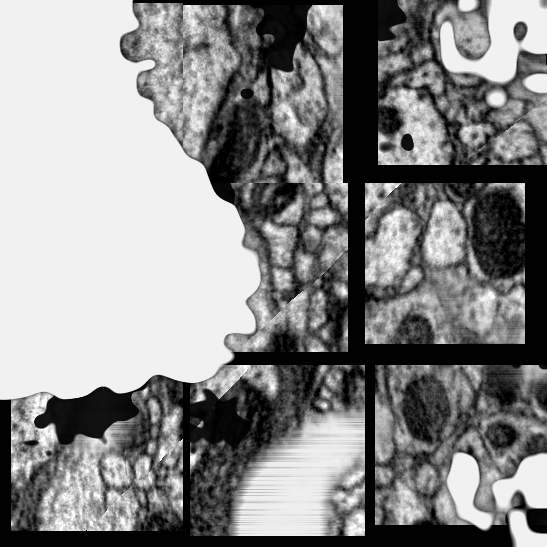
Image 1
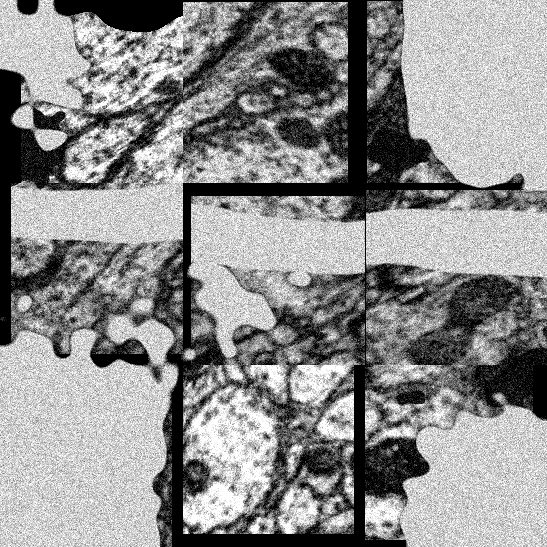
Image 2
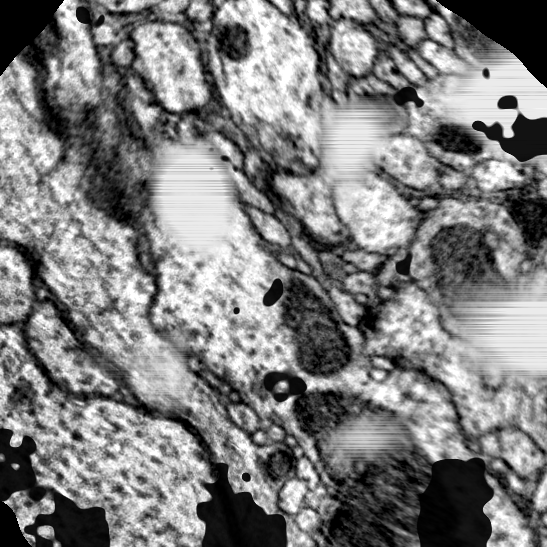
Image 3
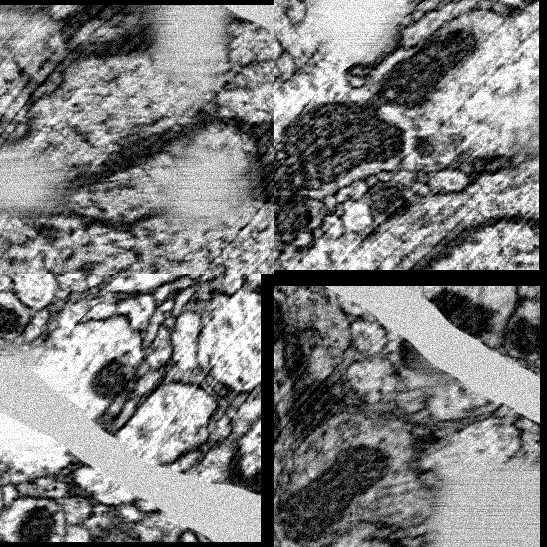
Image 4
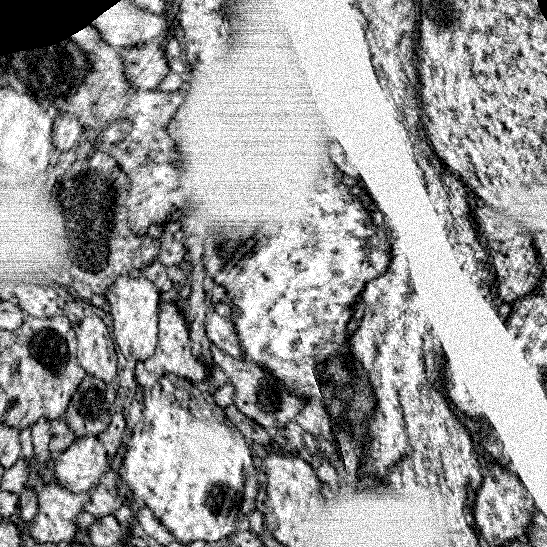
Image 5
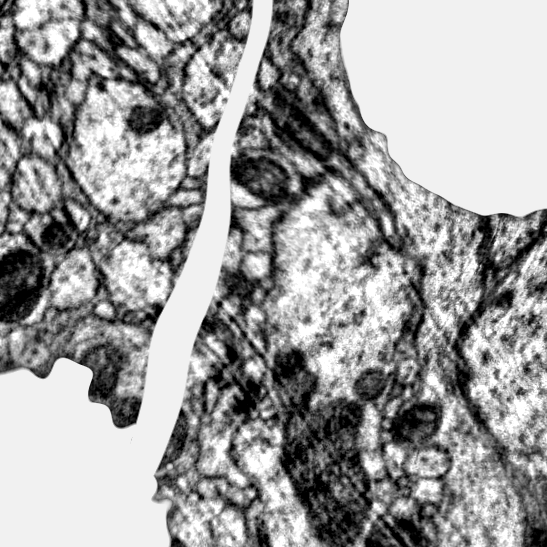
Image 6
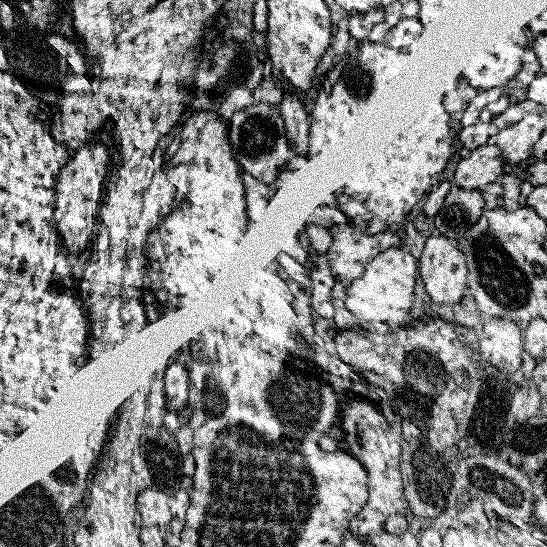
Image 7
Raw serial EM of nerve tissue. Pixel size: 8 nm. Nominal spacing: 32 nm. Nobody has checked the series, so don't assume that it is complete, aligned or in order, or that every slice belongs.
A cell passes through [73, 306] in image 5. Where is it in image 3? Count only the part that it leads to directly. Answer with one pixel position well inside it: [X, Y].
[452, 178]

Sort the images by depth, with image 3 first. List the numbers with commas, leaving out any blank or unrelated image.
3, 5, 4, 7, 2, 6, 1

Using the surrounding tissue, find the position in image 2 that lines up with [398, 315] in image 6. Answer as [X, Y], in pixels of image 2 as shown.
[211, 145]

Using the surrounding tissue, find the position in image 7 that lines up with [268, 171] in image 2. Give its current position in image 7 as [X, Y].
[233, 333]

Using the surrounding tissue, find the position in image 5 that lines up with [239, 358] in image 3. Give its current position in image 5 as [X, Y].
[328, 205]

